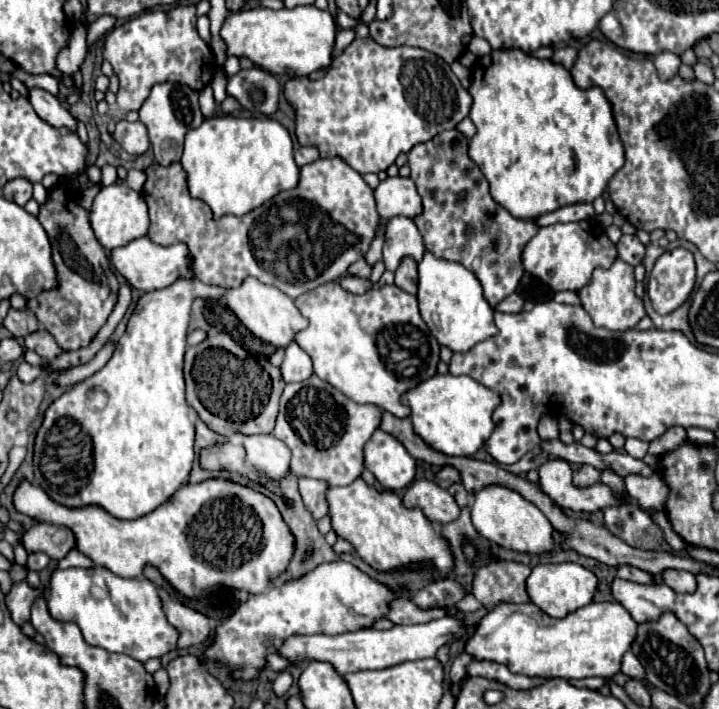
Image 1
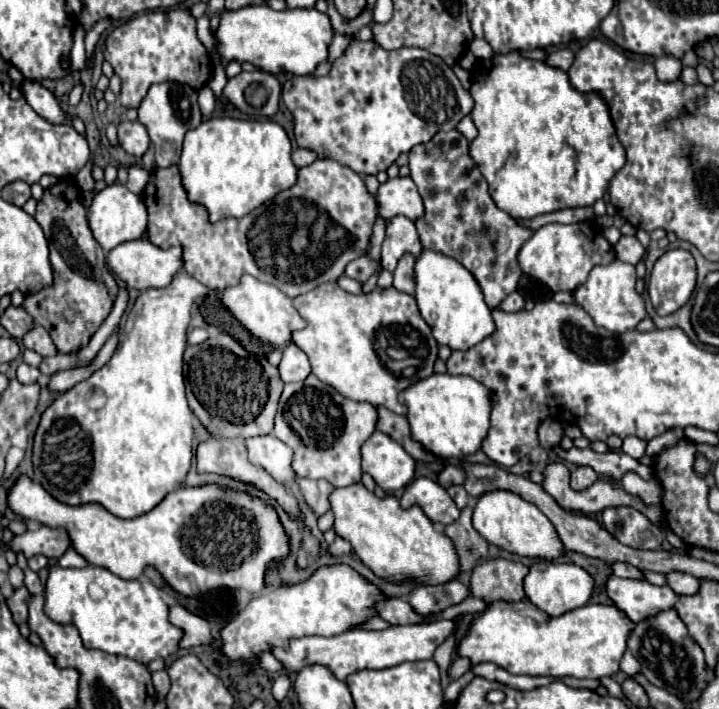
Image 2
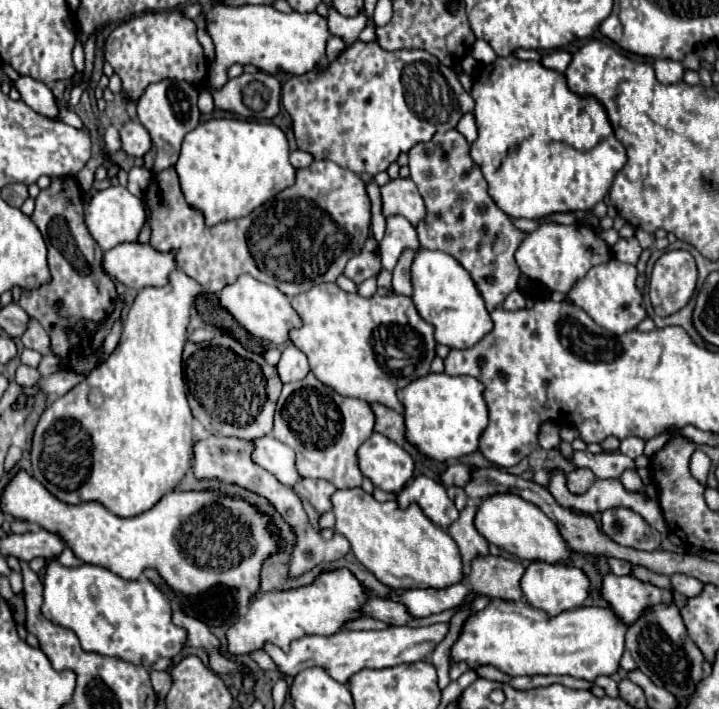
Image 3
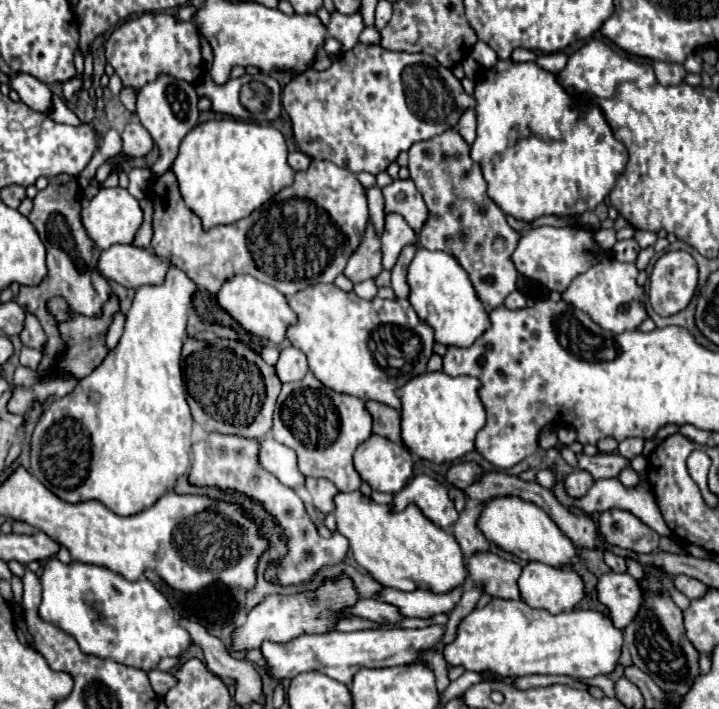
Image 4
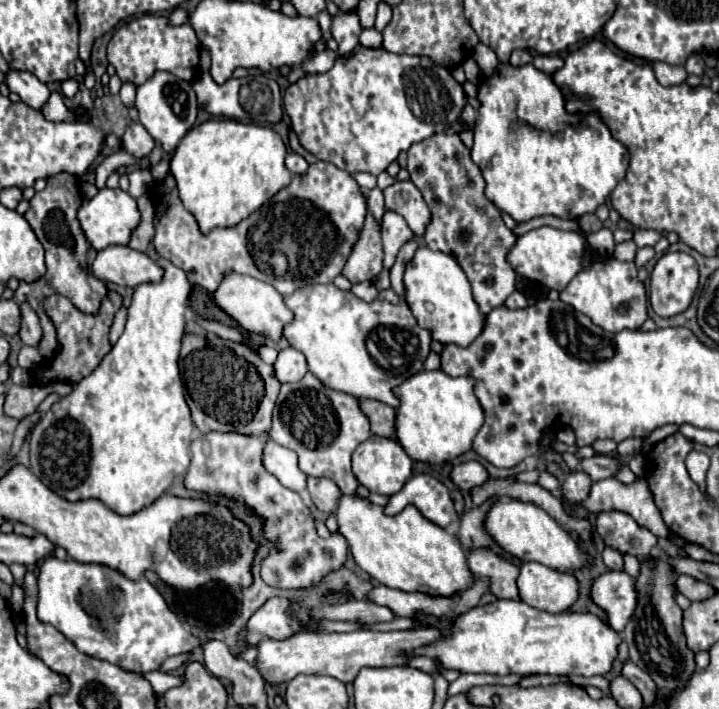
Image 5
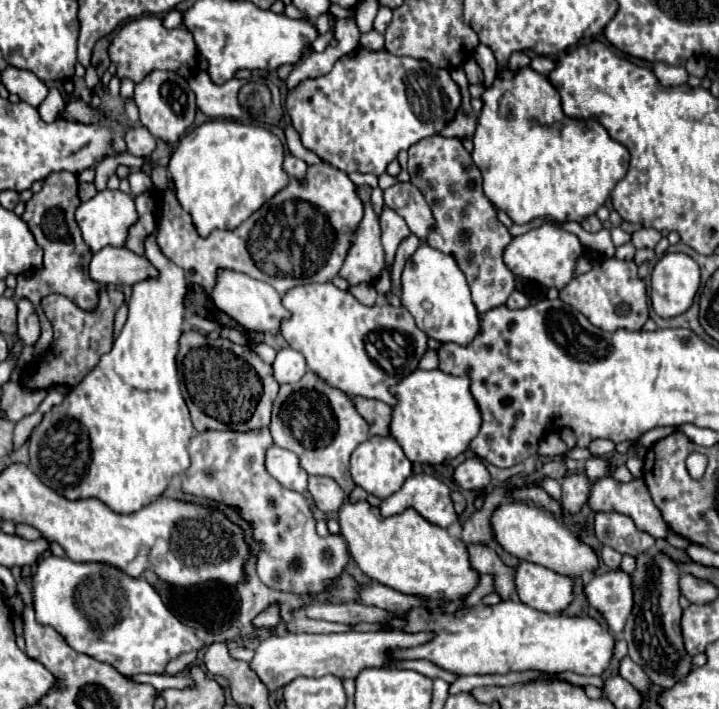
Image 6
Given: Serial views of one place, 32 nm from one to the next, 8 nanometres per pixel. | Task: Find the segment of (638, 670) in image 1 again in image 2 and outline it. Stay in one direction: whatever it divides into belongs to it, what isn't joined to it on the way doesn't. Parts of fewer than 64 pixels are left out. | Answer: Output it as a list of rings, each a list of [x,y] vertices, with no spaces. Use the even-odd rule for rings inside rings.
[[[626,650],[624,652],[624,656],[622,656],[622,660],[620,660],[620,668],[628,674],[628,676],[634,676],[636,672],[640,672],[640,664],[636,662],[636,658]]]

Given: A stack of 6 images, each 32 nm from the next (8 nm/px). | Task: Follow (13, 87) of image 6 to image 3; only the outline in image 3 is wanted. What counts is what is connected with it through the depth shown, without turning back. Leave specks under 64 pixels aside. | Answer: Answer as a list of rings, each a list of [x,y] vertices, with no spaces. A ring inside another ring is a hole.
[[[20,76],[12,82],[14,88],[20,92],[20,98],[38,114],[44,114],[48,118],[54,118],[58,114],[54,94],[44,82],[38,82],[30,76]]]

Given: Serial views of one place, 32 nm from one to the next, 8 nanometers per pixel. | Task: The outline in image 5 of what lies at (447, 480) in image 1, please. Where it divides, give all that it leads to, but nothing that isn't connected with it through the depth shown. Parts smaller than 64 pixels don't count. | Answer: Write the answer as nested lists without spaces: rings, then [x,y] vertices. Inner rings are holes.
[[[468,460],[468,462],[454,466],[450,478],[460,490],[472,490],[472,488],[476,488],[476,484],[484,484],[484,480],[488,480],[490,476],[480,462]]]

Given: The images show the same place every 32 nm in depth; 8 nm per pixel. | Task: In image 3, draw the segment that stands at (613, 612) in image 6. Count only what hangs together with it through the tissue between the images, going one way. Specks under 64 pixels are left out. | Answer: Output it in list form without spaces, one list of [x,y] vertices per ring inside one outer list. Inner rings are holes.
[[[606,574],[600,586],[602,600],[608,602],[612,612],[622,624],[632,624],[640,618],[642,610],[654,604],[654,586],[640,582],[632,576]]]

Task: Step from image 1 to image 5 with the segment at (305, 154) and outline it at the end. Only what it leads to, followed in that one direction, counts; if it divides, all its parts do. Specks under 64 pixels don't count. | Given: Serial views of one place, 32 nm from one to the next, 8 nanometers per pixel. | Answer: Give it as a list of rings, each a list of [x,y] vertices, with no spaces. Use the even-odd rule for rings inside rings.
[[[290,152],[290,154],[286,156],[286,168],[288,168],[292,174],[304,174],[306,168],[308,168],[308,162],[306,162],[302,156]]]

